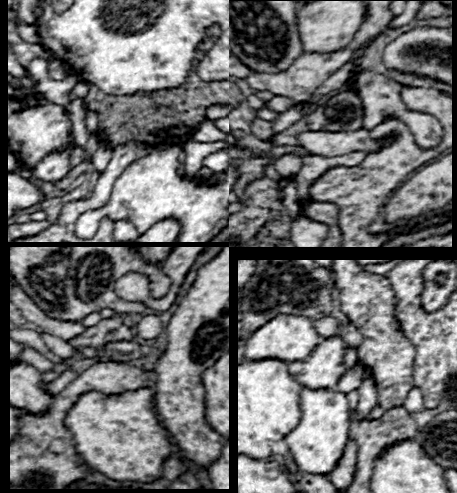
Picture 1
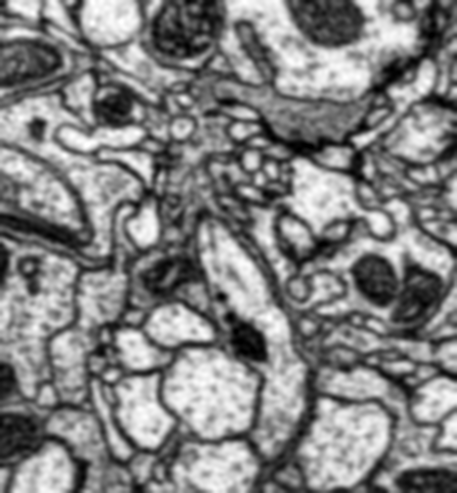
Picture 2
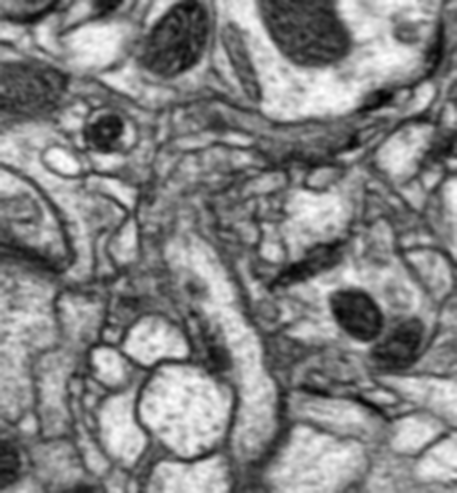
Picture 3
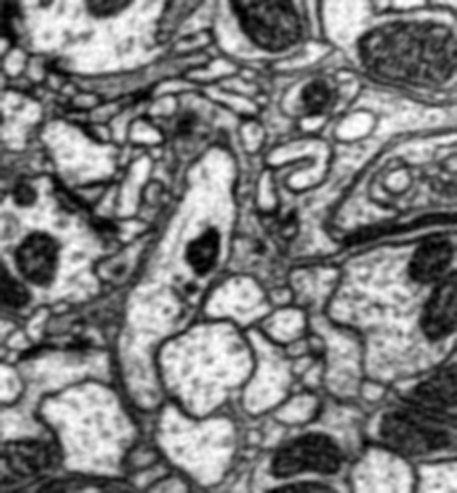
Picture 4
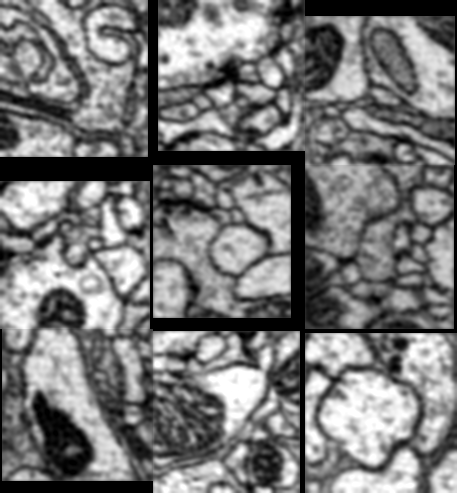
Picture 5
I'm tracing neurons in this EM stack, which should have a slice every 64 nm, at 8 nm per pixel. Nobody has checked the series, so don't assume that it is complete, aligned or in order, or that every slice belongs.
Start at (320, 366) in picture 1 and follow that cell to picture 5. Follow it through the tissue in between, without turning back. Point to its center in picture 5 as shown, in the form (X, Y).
(432, 206)

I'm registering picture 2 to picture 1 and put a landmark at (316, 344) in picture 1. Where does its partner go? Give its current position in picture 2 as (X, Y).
(144, 336)

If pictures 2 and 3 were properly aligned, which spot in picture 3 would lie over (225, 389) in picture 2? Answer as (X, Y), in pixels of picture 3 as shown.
(198, 408)

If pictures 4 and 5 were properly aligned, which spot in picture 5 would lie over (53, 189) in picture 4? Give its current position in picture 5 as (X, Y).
(47, 243)

